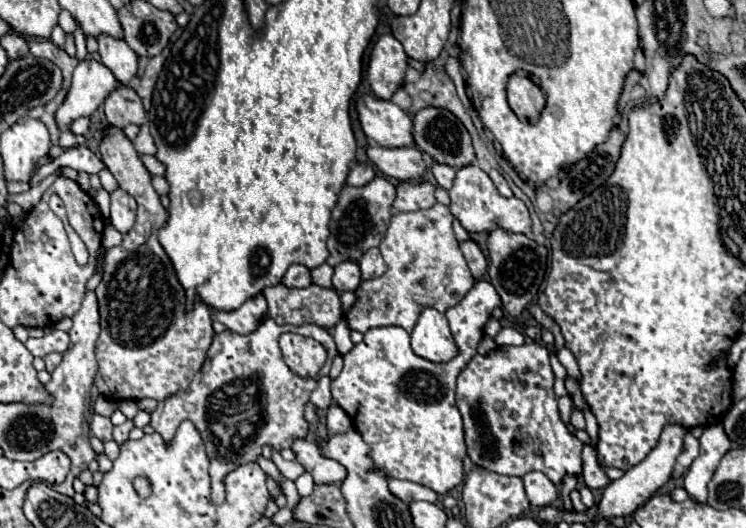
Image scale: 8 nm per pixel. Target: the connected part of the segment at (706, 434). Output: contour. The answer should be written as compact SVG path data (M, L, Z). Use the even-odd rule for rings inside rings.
M713 424L703 430L699 440L701 440L701 450L695 462L691 464L689 472L683 476L683 488L687 490L691 500L697 500L697 504L705 504L707 484L713 478L719 460L729 450L729 438L725 436L721 424Z

